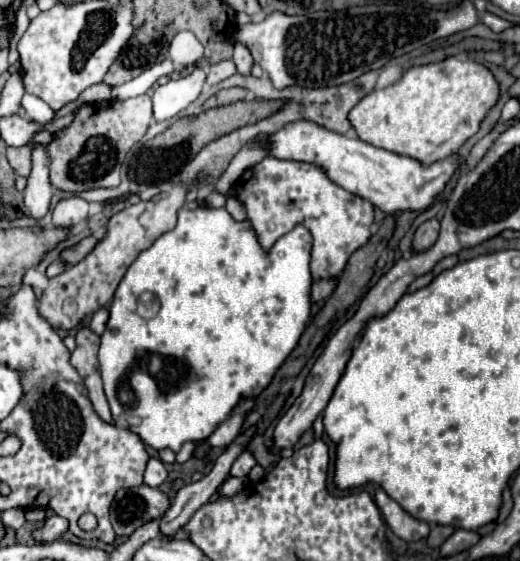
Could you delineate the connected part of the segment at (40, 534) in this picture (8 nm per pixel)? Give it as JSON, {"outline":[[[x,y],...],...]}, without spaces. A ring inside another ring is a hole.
{"outline":[[[52,516],[38,530],[32,530],[32,536],[38,544],[50,544],[50,542],[60,540],[66,530],[68,530],[68,520],[60,516]]]}

